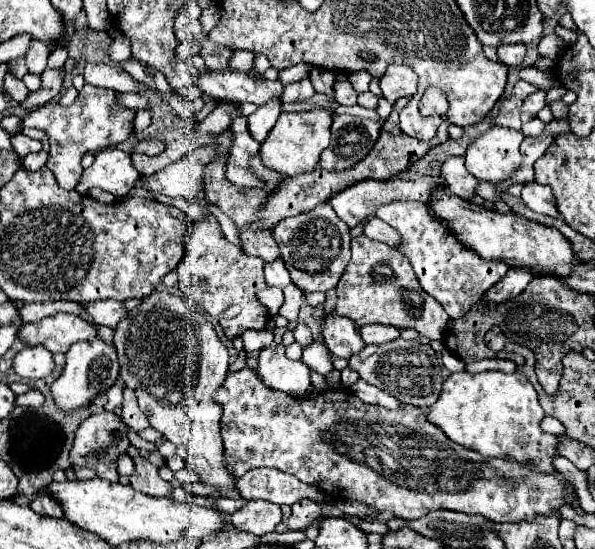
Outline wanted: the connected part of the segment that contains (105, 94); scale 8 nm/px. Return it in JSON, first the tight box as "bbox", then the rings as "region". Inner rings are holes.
{"bbox":[23,84,135,190],"region":[[[85,84],[79,90],[79,96],[69,106],[61,106],[59,102],[49,102],[23,118],[23,126],[41,128],[49,136],[49,160],[47,168],[55,174],[57,182],[65,190],[75,190],[81,178],[81,156],[87,152],[97,152],[107,146],[119,144],[133,132],[133,118],[135,110],[129,110],[117,104],[117,92],[107,88],[97,88]]]}

